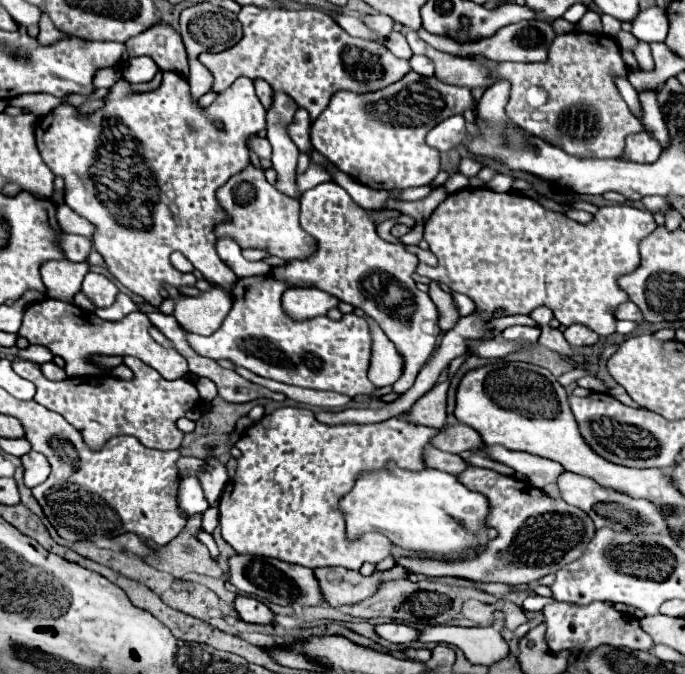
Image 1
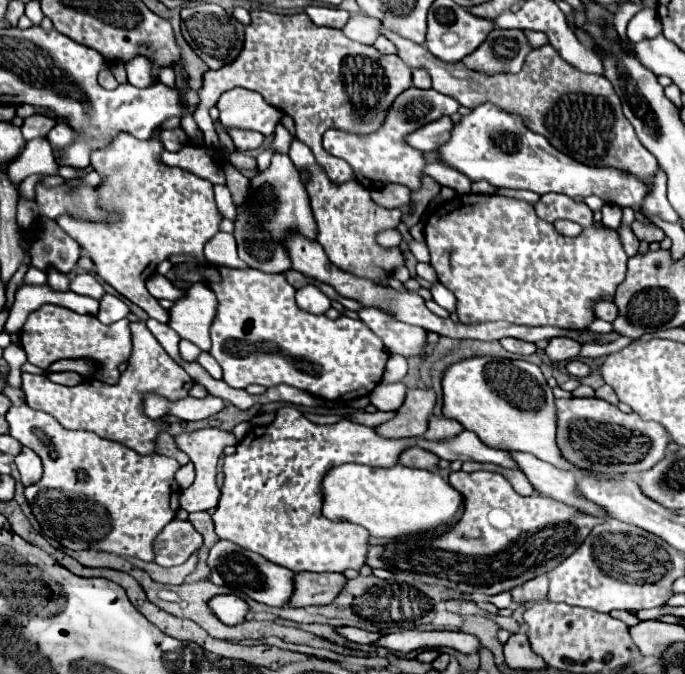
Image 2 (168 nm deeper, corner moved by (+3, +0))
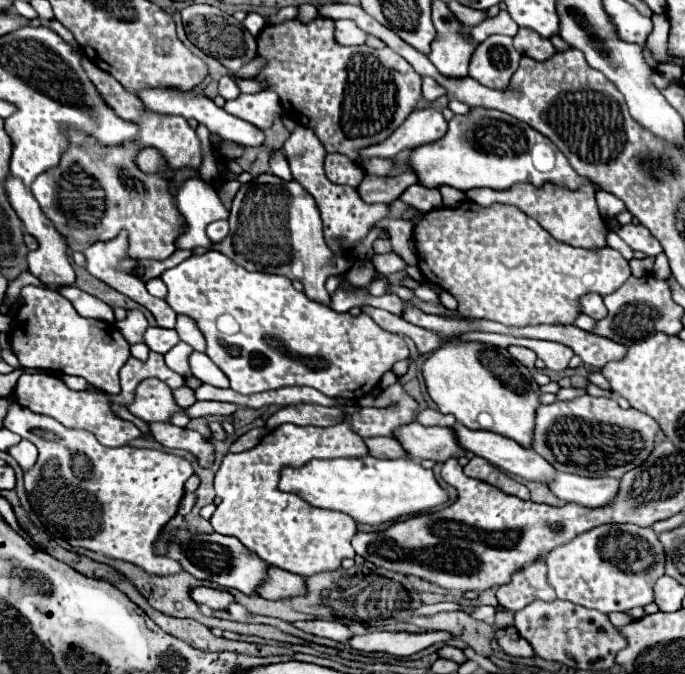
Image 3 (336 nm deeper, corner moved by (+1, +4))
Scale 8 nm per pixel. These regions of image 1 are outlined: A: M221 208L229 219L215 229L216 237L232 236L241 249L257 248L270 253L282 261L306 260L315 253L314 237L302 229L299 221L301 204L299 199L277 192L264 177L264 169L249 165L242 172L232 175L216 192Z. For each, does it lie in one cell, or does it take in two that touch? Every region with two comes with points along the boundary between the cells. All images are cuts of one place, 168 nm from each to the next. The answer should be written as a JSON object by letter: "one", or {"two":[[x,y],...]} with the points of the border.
{"A":"one"}

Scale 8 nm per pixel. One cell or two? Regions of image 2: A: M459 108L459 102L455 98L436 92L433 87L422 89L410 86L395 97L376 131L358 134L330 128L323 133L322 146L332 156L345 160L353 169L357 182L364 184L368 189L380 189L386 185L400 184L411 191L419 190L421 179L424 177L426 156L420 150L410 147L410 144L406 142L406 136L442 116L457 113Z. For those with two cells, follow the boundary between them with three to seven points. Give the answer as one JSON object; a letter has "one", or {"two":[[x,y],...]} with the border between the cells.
{"A":"one"}

